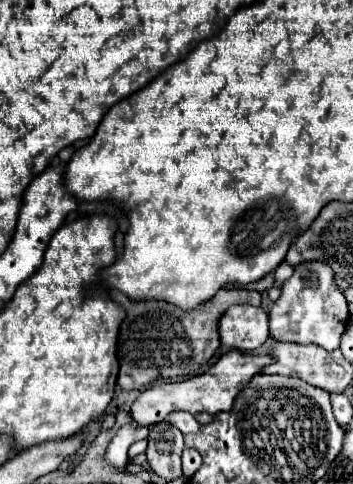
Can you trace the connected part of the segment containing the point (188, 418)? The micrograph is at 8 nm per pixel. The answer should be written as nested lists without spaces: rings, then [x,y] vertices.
[[[174,412],[174,414],[170,414],[168,422],[174,424],[184,436],[188,436],[188,434],[196,434],[196,432],[200,430],[198,420],[196,420],[190,412]]]

